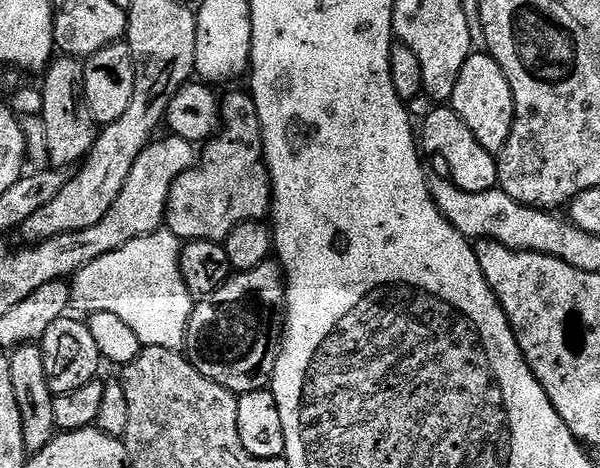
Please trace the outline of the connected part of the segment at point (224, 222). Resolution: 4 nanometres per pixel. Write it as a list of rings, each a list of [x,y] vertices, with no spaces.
[[[245,90],[222,95],[220,101],[221,127],[217,135],[204,145],[197,163],[179,174],[171,186],[164,227],[182,242],[224,242],[235,226],[248,220],[265,220],[271,212],[273,184],[265,164],[259,110]]]

